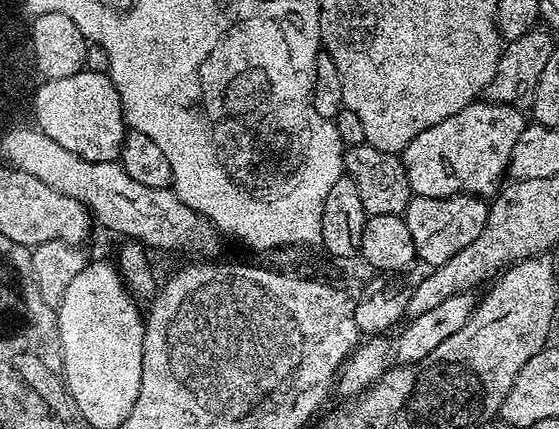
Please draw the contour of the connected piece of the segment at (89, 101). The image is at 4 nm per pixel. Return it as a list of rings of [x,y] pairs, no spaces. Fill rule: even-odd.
[[[84,69],[75,76],[51,78],[40,84],[33,98],[36,129],[83,160],[117,162],[120,159],[127,127],[121,97],[108,74]]]

